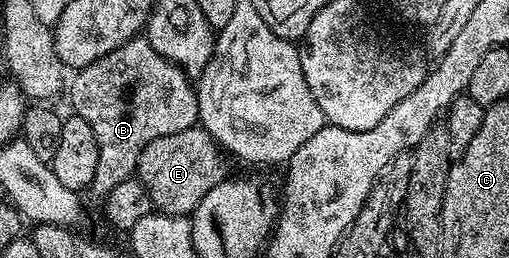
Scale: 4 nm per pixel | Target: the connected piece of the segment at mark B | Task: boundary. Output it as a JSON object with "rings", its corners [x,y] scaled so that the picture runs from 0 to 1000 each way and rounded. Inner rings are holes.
{"rings":[[[265,147],[244,163],[244,178],[236,178],[228,194],[220,194],[212,209],[204,209],[204,225],[196,225],[189,240],[181,240],[169,264],[155,264],[143,283],[141,306],[134,326],[134,372],[138,357],[138,403],[143,430],[157,453],[165,457],[165,473],[185,484],[185,516],[193,539],[193,655],[185,678],[185,713],[200,725],[202,748],[212,748],[224,733],[236,705],[257,694],[271,663],[271,616],[283,581],[283,566],[291,566],[291,550],[299,550],[316,527],[330,519],[346,519],[354,504],[369,504],[383,492],[391,477],[389,461],[389,364],[383,329],[344,252],[332,233],[322,229],[314,209],[306,209],[306,194],[299,194],[299,178],[283,147]]]}

